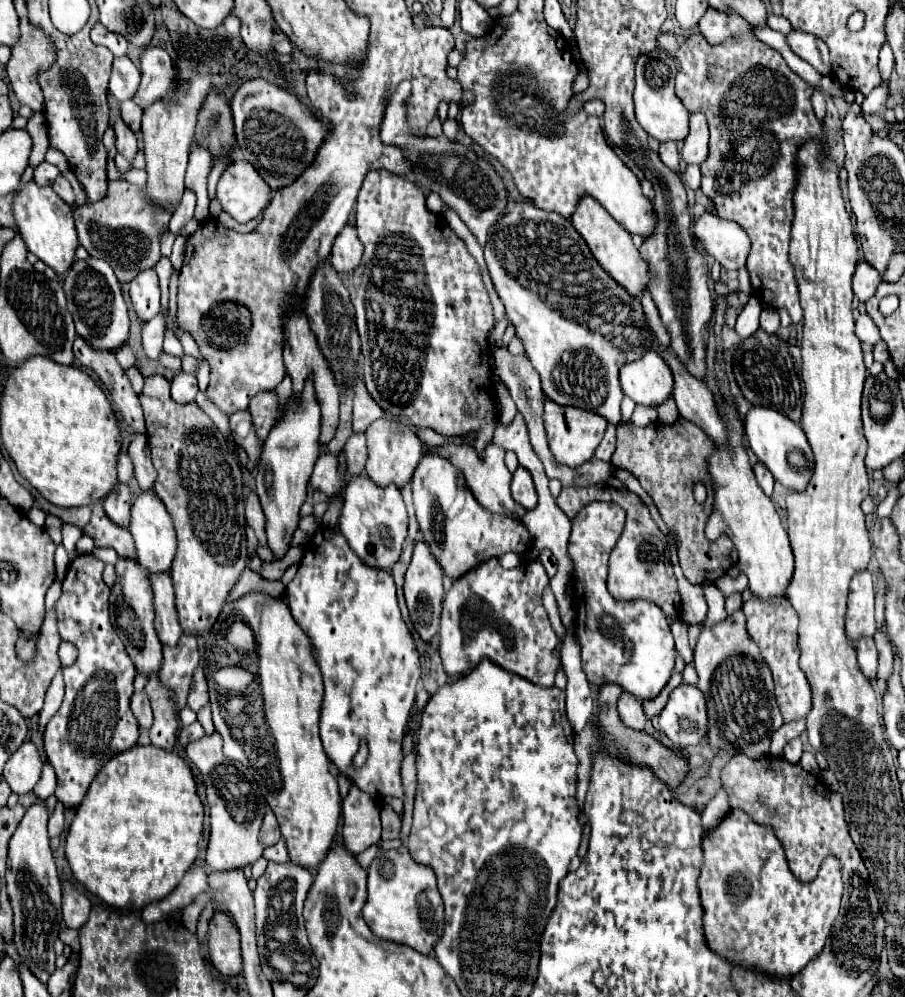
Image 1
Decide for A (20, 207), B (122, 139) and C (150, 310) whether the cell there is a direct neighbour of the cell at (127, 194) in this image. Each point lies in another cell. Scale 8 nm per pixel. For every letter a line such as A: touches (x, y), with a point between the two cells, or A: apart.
A: touches (75, 228)
B: apart
C: touches (139, 272)

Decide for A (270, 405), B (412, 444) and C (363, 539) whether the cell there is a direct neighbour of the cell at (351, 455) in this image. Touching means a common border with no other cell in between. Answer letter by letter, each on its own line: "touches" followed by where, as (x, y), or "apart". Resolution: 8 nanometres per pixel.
A: apart
B: touches (367, 452)
C: touches (355, 475)

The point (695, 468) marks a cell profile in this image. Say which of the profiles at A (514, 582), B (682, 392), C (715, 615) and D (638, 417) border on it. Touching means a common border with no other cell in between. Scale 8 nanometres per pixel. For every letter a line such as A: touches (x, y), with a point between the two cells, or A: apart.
A: apart
B: touches (701, 429)
C: touches (706, 581)
D: touches (643, 426)

